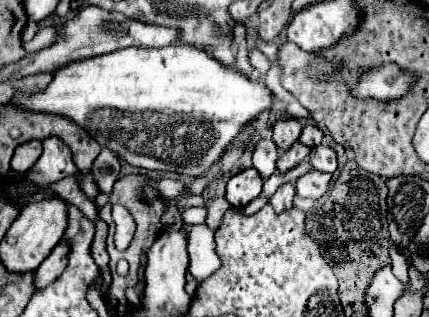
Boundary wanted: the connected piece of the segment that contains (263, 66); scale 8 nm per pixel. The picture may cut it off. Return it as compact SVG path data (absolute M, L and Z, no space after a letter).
M251 50L251 52L249 52L249 62L251 62L251 66L257 70L259 76L265 76L265 74L269 72L269 68L271 68L269 58L265 58L259 50Z

